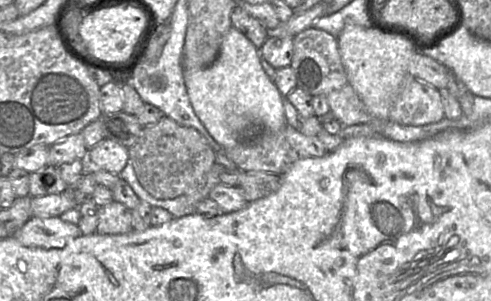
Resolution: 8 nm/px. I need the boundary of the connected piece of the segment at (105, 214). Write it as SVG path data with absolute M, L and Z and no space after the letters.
M117 201L99 207L96 232L105 235L129 233L133 230L132 210Z

